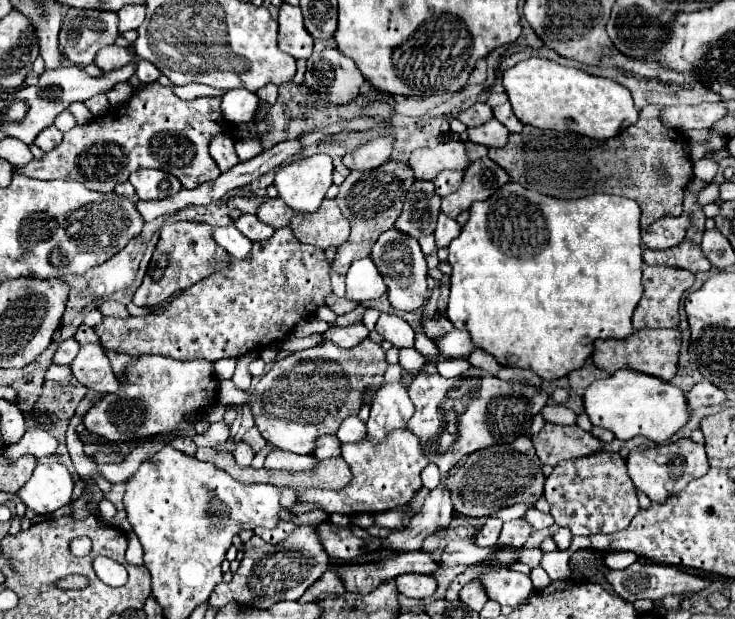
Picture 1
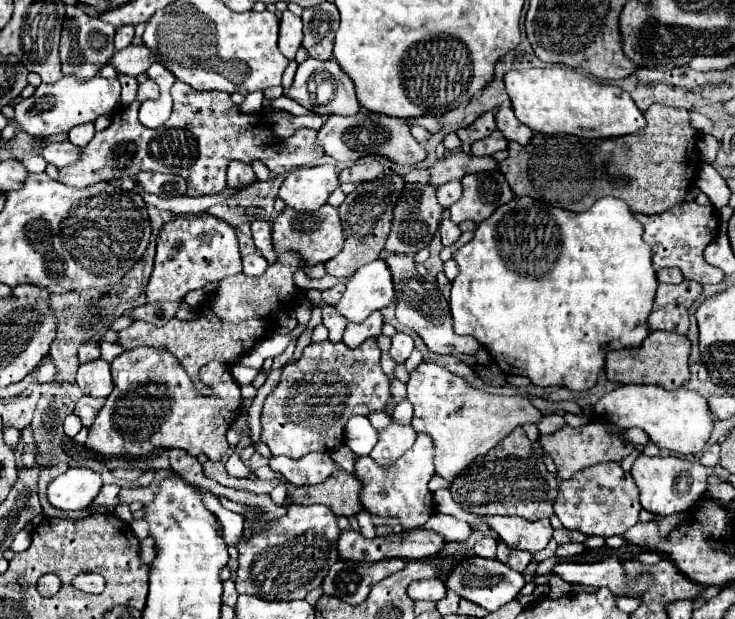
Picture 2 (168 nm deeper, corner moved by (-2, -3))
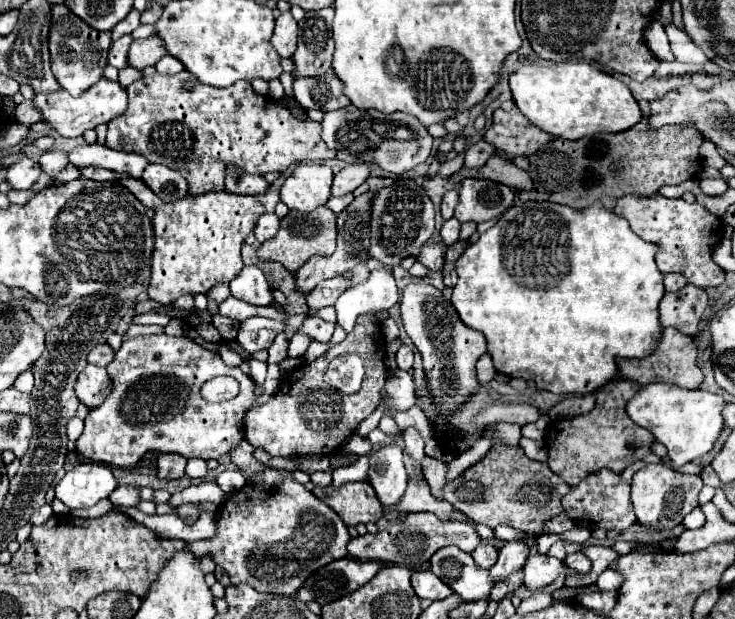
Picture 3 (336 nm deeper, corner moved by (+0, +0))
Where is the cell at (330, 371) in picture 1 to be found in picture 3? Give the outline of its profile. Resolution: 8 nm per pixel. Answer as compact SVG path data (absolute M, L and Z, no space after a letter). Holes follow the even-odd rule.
M363 314L357 318L355 328L351 334L345 336L343 342L333 346L325 356L317 358L315 362L305 364L297 372L293 372L279 388L275 396L269 398L267 404L255 406L245 414L245 436L255 448L263 448L271 456L329 456L333 454L355 430L357 426L377 408L383 392L383 384L387 380L387 368L385 368L385 352L383 352L383 336L381 328L375 322L375 314Z

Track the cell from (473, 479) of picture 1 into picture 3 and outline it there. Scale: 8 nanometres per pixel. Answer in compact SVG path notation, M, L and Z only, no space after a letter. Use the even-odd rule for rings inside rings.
M495 444L491 452L481 462L467 468L461 478L479 484L445 482L443 498L453 504L453 508L461 510L477 524L487 524L489 528L507 524L533 536L543 536L545 524L565 512L561 498L571 490L571 486L567 486L547 464L529 460L519 446L507 444Z

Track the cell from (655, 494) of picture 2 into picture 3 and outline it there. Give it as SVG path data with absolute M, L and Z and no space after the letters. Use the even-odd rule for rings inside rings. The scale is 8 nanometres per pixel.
M647 464L633 476L631 500L635 508L637 522L649 530L669 530L683 522L683 518L699 506L697 498L703 488L701 476L681 474L665 464Z

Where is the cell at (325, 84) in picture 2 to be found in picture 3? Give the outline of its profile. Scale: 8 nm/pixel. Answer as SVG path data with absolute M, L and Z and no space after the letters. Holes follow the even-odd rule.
M335 74L327 78L297 78L293 84L295 100L303 108L317 108L323 112L349 106L349 98L343 96L343 86Z

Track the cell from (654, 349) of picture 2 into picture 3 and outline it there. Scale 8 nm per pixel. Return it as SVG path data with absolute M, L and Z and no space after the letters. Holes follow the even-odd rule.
M665 328L663 330L663 338L657 346L657 350L641 360L619 360L619 374L623 378L629 378L633 382L639 384L651 384L651 382L667 382L667 384L677 384L681 388L691 388L697 390L703 382L703 372L697 366L697 346L695 340L675 328ZM647 372L649 372L649 380L647 380Z

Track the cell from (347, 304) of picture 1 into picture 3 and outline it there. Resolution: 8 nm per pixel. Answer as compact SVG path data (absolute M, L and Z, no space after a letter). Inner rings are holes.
M307 316L305 322L299 326L299 332L317 340L317 342L329 342L333 336L335 324L329 324L317 316Z

